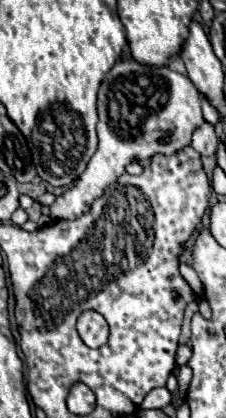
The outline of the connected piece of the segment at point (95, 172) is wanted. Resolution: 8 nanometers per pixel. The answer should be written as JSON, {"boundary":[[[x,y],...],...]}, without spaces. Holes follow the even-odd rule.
{"boundary":[[[119,60],[111,68],[99,90],[97,110],[97,152],[91,156],[85,172],[77,178],[75,186],[55,198],[55,202],[51,204],[53,220],[75,220],[77,216],[83,216],[85,212],[89,212],[93,200],[101,198],[105,194],[105,188],[109,188],[113,180],[125,174],[125,166],[129,162],[151,160],[155,154],[171,156],[173,152],[187,148],[191,144],[193,132],[205,122],[201,114],[199,92],[187,76],[173,72],[167,66],[153,68],[143,66],[135,60]],[[119,92],[129,106],[129,114],[125,118],[121,112],[121,104],[117,102]]]}

